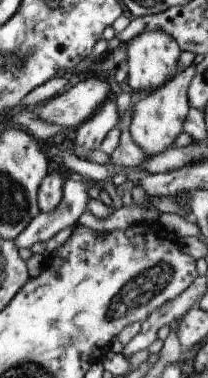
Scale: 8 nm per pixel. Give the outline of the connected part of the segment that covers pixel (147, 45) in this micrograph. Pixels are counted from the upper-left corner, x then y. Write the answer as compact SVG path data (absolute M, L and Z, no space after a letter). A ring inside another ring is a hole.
M146 30L141 35L131 39L126 45L126 61L129 65L127 85L132 92L147 91L151 93L159 90L167 82L179 75L179 59L181 55L179 45L160 30Z

